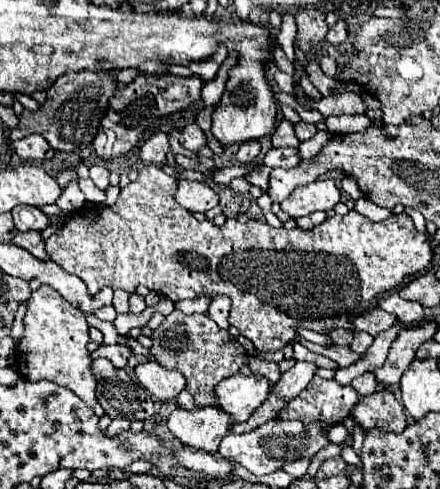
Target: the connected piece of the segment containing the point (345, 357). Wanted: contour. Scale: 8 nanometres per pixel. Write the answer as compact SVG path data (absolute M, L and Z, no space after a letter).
M299 335L293 339L293 342L299 342L309 348L311 351L332 359L333 361L337 362L339 367L350 366L361 358L361 355L356 354L349 347L340 347L337 345L322 347L302 339Z

